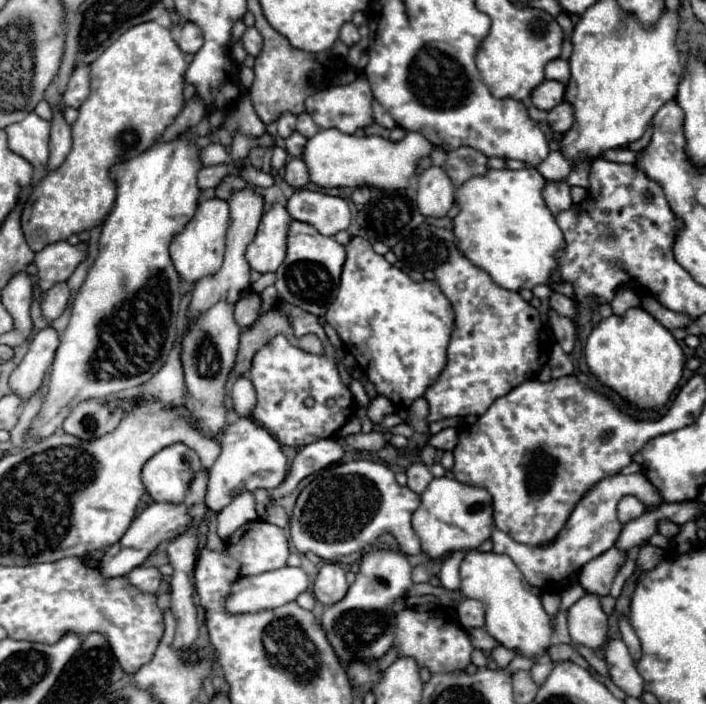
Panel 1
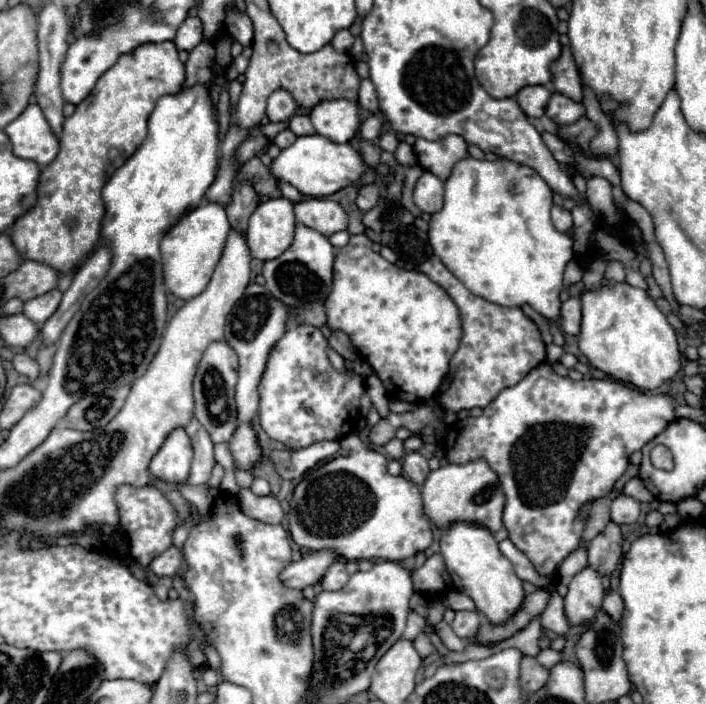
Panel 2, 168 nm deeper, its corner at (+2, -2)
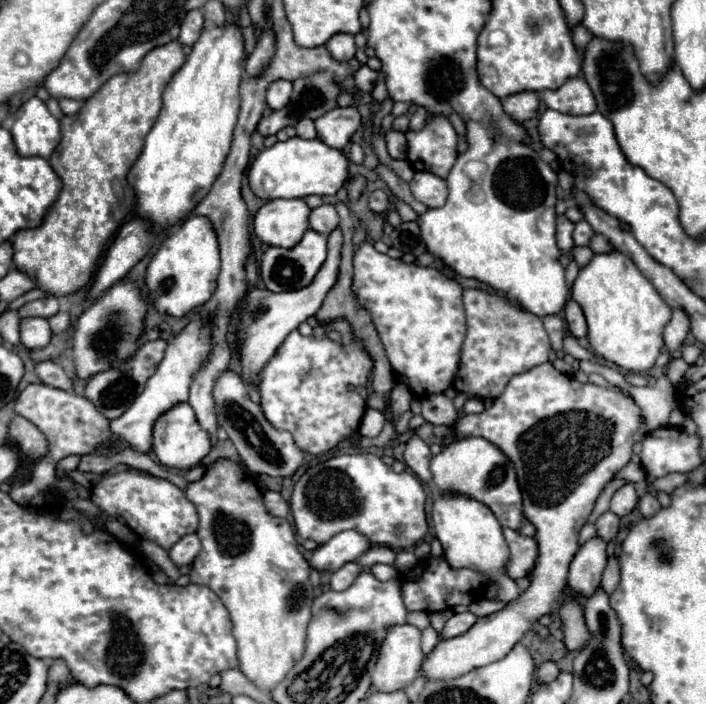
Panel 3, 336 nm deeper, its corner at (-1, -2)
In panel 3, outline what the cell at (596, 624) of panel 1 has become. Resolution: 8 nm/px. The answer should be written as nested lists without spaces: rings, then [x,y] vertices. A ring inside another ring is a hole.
[[[600,536],[584,542],[570,562],[568,572],[568,588],[574,594],[590,596],[600,588],[600,578],[606,566],[606,542]]]

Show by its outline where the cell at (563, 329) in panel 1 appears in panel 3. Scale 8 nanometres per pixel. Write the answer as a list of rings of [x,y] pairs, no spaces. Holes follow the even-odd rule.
[[[466,122],[466,142],[468,150],[458,156],[446,178],[446,204],[418,216],[422,240],[458,274],[506,292],[528,312],[560,314],[568,298],[568,284],[554,236],[556,170],[534,148],[506,136],[492,138],[484,124]]]

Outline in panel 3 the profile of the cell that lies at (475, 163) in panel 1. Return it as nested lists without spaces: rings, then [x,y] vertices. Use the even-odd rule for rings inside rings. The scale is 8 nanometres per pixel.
[[[444,116],[430,118],[422,130],[406,132],[408,162],[414,170],[426,170],[446,178],[458,156],[458,134]]]

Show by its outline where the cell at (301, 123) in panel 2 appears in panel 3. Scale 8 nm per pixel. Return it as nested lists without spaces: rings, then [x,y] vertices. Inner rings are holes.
[[[304,118],[304,120],[298,120],[298,124],[294,126],[298,136],[300,138],[316,138],[316,130],[314,130],[314,120],[310,118]]]

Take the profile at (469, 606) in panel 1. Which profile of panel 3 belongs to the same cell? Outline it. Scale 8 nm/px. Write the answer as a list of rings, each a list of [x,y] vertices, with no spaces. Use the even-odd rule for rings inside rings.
[[[462,612],[462,614],[454,614],[450,620],[446,620],[440,636],[442,638],[454,638],[454,636],[460,636],[464,634],[466,630],[470,630],[476,622],[476,616],[470,614],[470,612]]]

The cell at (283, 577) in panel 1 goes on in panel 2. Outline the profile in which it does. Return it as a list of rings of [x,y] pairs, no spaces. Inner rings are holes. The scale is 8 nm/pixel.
[[[311,552],[309,556],[303,556],[299,562],[291,562],[281,572],[281,582],[287,588],[303,590],[315,582],[321,580],[321,576],[327,572],[327,568],[337,560],[335,552]]]

